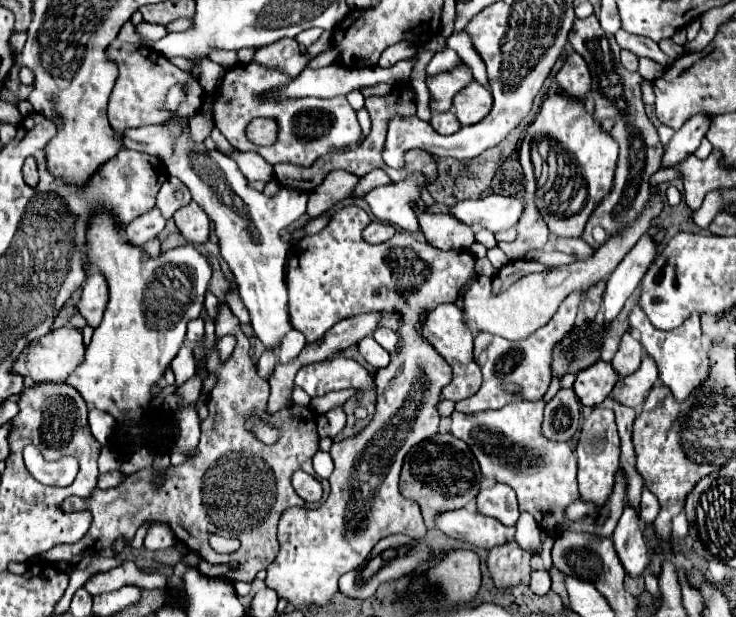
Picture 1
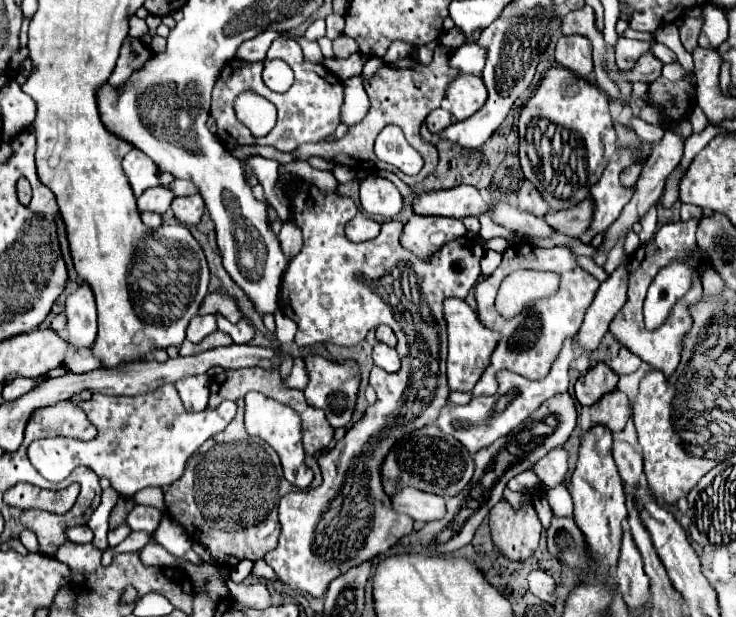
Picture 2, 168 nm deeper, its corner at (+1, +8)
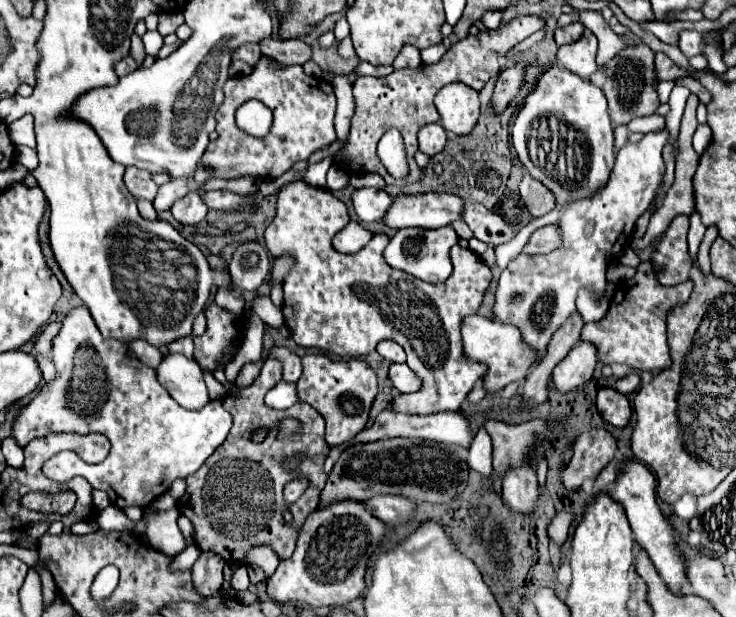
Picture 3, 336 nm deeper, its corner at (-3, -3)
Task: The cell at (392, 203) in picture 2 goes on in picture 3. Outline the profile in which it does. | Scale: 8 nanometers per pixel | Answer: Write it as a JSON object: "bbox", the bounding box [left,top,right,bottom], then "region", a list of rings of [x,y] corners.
{"bbox":[352,189,392,223],"region":[[[356,189],[352,193],[352,203],[358,217],[364,223],[372,223],[384,219],[384,211],[392,205],[392,197],[382,189]]]}

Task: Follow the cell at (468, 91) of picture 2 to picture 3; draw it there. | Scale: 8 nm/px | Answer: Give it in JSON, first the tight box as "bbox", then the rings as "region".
{"bbox":[434,83,480,135],"region":[[[452,83],[436,95],[434,103],[446,131],[468,135],[474,129],[480,115],[480,97],[476,89],[464,83]]]}

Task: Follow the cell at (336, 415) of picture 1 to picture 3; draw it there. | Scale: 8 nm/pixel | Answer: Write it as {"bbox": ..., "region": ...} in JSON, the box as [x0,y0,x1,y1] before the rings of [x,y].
{"bbox":[298,355,376,447],"region":[[[322,355],[302,357],[302,377],[298,379],[298,395],[326,419],[326,441],[330,447],[340,447],[340,443],[348,443],[348,439],[354,439],[354,435],[364,429],[376,393],[376,373],[368,363],[360,359],[336,363]]]}

